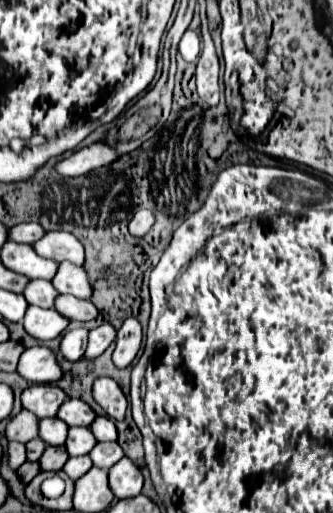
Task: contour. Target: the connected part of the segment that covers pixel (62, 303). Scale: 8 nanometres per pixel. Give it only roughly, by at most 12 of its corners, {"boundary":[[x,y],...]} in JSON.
{"boundary":[[63,294],[55,310],[71,320],[93,320],[99,310],[91,300]]}

